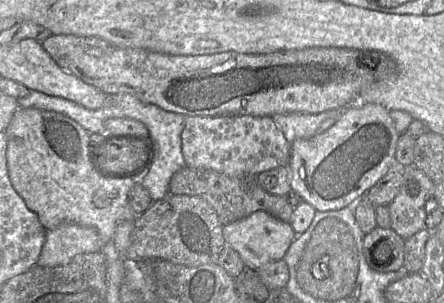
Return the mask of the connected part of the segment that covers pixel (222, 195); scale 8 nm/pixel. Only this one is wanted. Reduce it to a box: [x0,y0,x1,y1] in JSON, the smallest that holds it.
[169,166,294,226]

